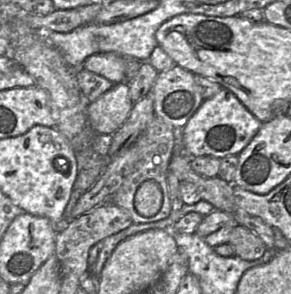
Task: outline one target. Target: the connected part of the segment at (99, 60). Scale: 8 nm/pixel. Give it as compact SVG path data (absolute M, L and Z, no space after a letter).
M103 52L89 56L84 61L83 68L117 84L126 81L129 63L130 60L120 54Z

